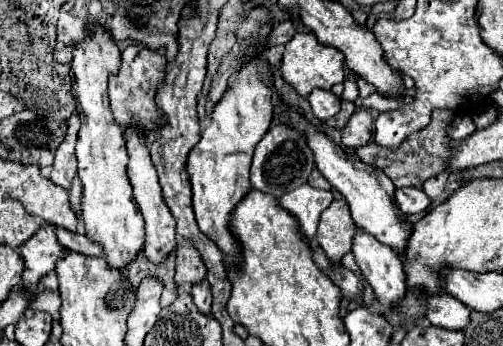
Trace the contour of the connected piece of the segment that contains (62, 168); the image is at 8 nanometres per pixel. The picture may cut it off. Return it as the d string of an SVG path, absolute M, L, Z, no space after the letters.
M74 113L68 119L68 131L60 147L56 149L56 159L52 165L52 181L64 189L70 189L72 179L76 175L76 155L74 155L74 145L76 145L76 133L80 129L80 119L78 113Z

